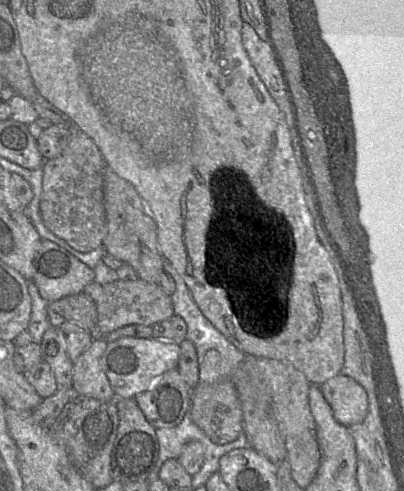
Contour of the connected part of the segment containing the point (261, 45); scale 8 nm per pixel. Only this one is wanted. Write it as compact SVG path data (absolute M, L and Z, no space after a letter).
M244 23L241 35L243 47L251 64L284 115L290 136L296 134L287 89L270 44L262 41L254 30Z

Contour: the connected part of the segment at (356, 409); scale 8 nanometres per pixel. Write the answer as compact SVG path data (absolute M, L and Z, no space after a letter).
M338 374L320 385L321 393L341 425L361 424L368 413L368 399L355 380Z

